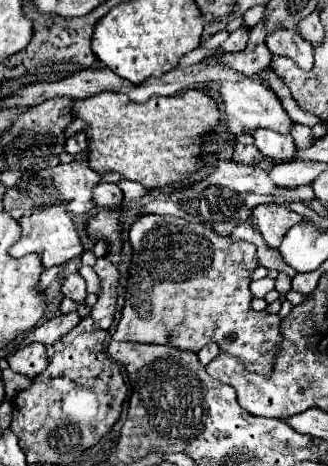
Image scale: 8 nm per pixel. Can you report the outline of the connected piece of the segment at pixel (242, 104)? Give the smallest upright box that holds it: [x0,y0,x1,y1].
[220,78,292,136]

